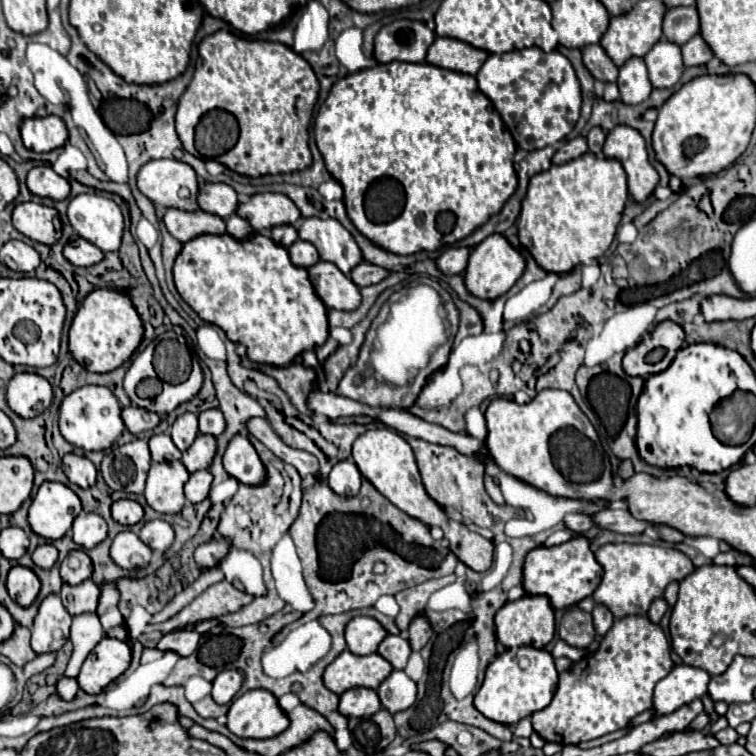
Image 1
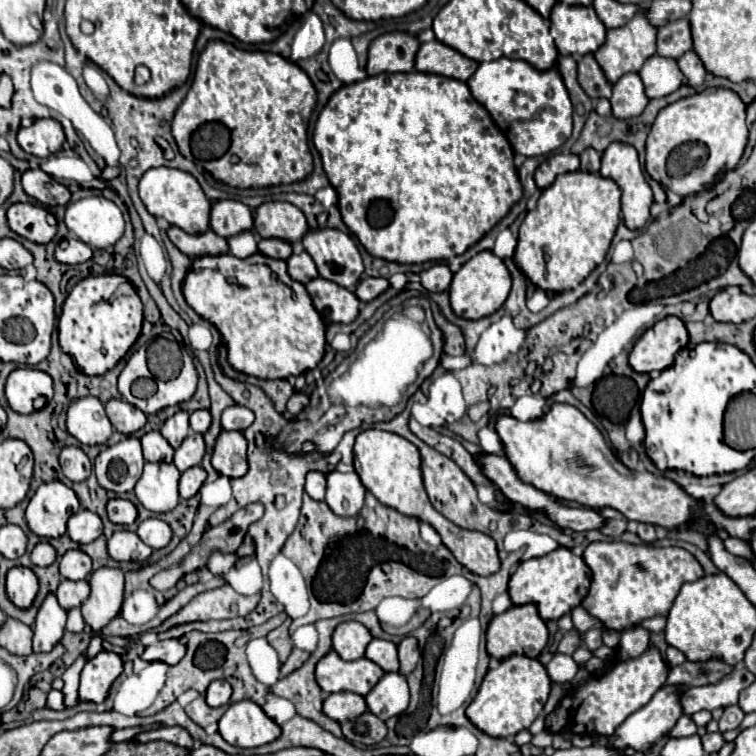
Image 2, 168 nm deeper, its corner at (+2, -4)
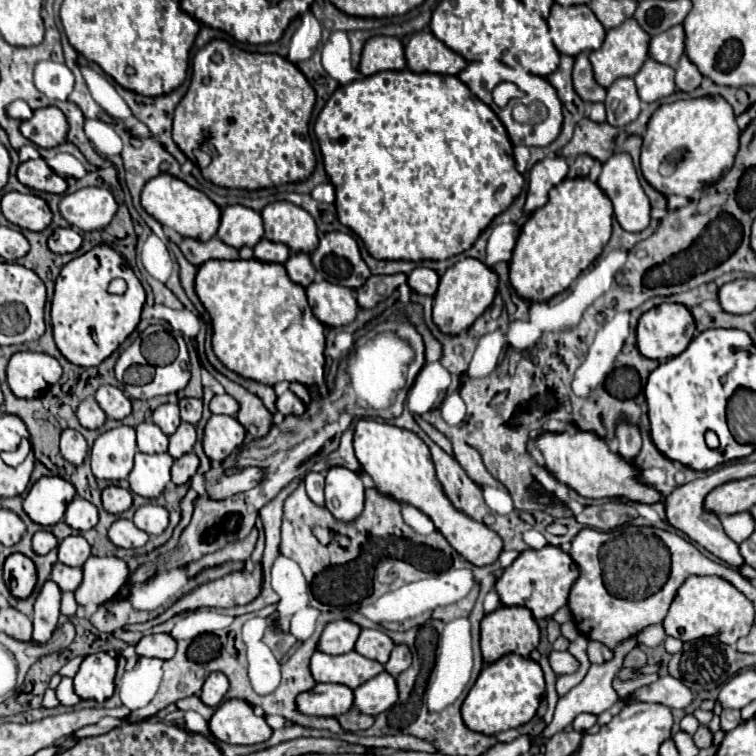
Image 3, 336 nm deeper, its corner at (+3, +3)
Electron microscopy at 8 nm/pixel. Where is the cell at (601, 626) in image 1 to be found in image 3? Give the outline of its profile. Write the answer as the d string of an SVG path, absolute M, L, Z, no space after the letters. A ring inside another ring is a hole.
M594 640L588 642L588 658L590 658L590 662L602 664L602 662L612 660L612 656L614 656L612 650L606 648L602 642L594 642Z

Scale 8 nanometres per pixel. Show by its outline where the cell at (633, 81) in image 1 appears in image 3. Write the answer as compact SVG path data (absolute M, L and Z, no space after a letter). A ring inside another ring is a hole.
M618 78L606 92L606 122L610 126L622 128L634 122L640 114L640 98L636 94L636 86L632 78Z

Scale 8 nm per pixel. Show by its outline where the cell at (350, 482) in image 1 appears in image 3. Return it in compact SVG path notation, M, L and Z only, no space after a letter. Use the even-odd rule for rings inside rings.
M330 468L326 472L326 508L340 522L352 522L362 514L364 486L362 478L348 468Z

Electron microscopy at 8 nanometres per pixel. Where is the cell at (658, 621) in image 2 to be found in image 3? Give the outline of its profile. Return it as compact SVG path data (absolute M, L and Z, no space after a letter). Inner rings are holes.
M660 624L648 626L646 630L642 630L642 632L636 636L636 640L638 640L640 644L650 646L650 648L654 648L654 646L662 644L662 642L664 642L664 638L666 638L666 634L664 634L664 628L662 628Z

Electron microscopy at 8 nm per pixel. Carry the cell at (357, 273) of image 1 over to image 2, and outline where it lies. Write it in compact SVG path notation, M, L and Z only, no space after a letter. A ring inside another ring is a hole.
M363 277L363 279L357 283L355 295L357 295L363 303L367 303L367 301L375 299L379 293L383 293L387 287L389 287L389 281L383 279L383 277Z

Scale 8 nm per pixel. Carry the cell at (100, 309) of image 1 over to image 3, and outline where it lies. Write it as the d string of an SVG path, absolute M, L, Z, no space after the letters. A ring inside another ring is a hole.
M98 244L92 250L80 254L78 258L64 264L56 278L50 320L58 350L72 364L84 368L98 366L134 332L140 322L144 300L146 294L140 280L114 248L108 244ZM114 278L124 278L128 282L124 296L108 292L108 284Z

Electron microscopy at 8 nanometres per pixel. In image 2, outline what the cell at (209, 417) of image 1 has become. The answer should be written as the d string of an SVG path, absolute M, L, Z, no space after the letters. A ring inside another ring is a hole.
M193 411L189 415L189 425L195 433L207 433L211 427L211 413L209 411Z

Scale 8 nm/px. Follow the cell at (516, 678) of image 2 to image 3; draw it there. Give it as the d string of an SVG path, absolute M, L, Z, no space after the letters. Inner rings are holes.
M506 654L500 660L484 666L462 704L462 720L474 732L496 736L498 732L530 722L540 706L544 692L546 684L540 664L520 654Z

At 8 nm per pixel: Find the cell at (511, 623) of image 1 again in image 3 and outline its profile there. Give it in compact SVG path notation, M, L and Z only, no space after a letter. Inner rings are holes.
M500 606L498 610L490 612L484 616L482 626L480 626L480 648L482 648L482 658L486 664L496 662L500 656L506 654L520 654L520 656L528 656L540 642L540 630L536 620L532 618L532 612L528 608L520 608L520 606Z

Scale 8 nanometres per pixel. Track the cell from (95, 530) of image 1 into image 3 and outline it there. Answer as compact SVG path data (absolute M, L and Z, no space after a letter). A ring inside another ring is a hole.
M76 496L70 504L68 504L68 510L64 514L64 520L68 526L72 526L74 530L90 530L92 526L96 526L98 522L98 510L92 502Z

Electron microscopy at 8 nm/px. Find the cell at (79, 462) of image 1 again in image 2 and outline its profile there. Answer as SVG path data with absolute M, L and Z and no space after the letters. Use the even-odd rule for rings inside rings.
M65 447L59 455L59 463L69 481L85 481L91 475L91 461L79 447Z

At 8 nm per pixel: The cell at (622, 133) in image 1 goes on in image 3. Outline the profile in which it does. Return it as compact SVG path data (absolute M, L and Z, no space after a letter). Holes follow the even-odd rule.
M614 154L604 166L598 186L610 198L614 216L626 232L642 232L650 224L650 202L628 154Z

